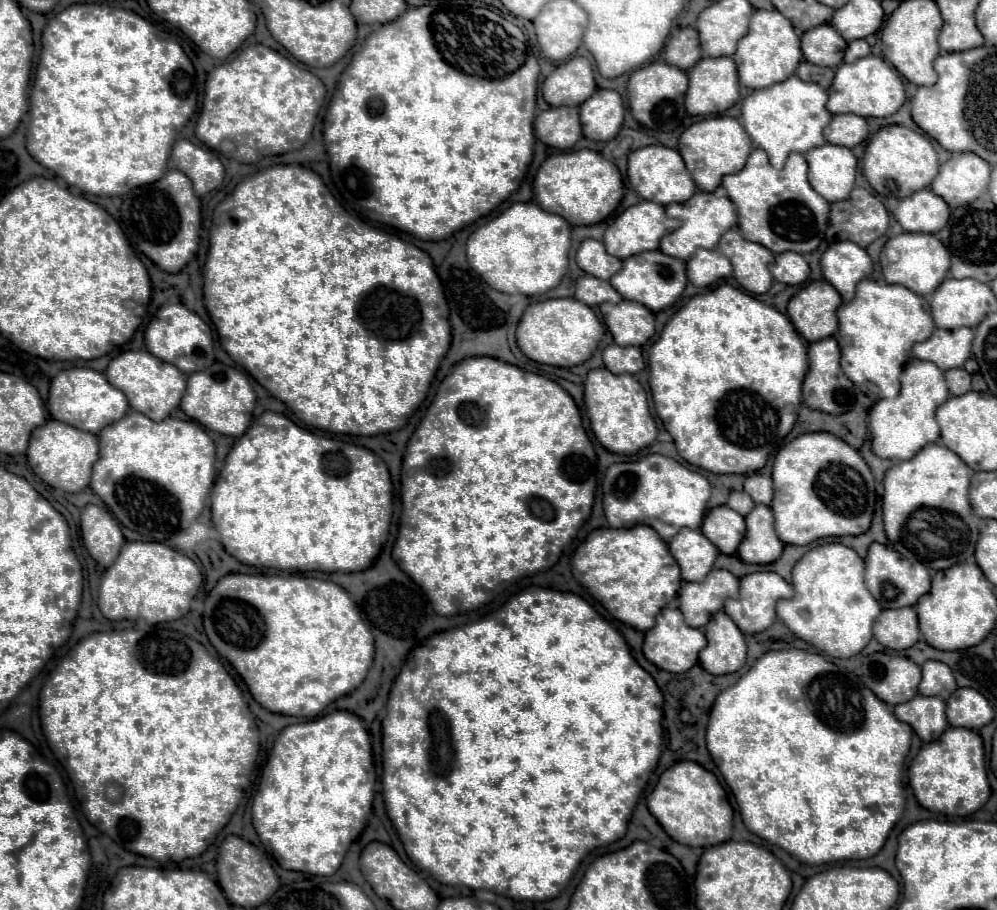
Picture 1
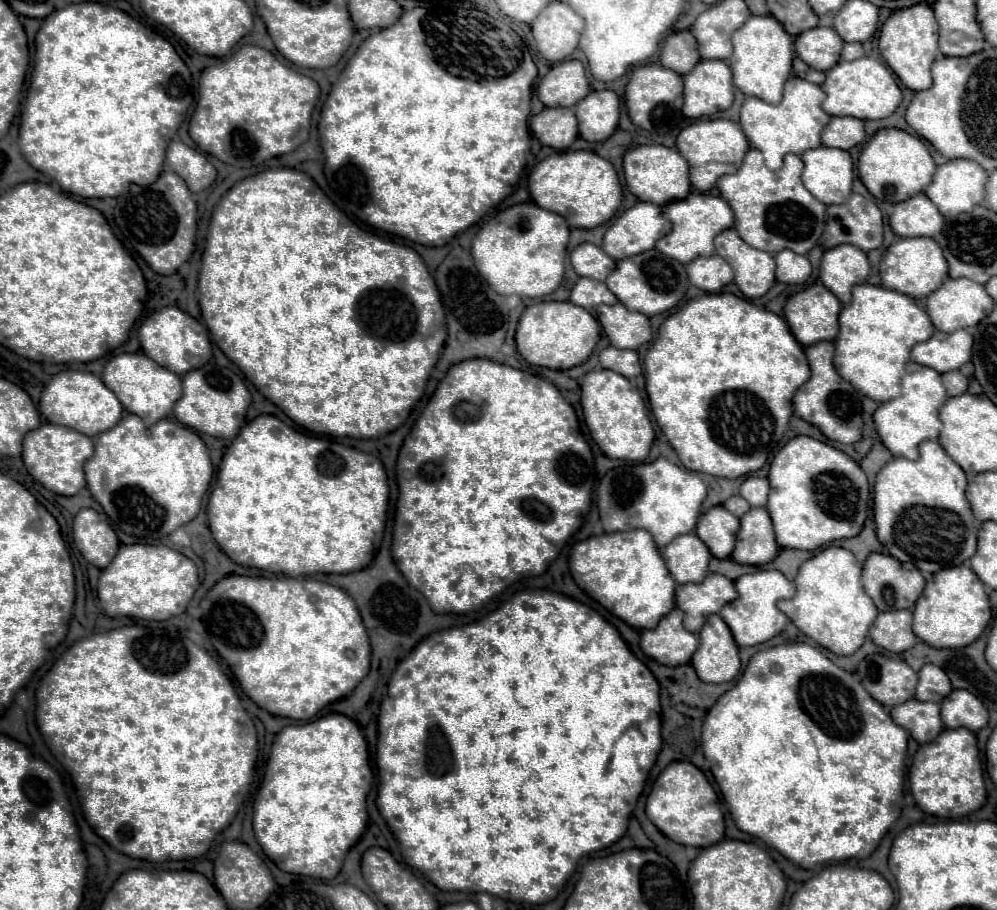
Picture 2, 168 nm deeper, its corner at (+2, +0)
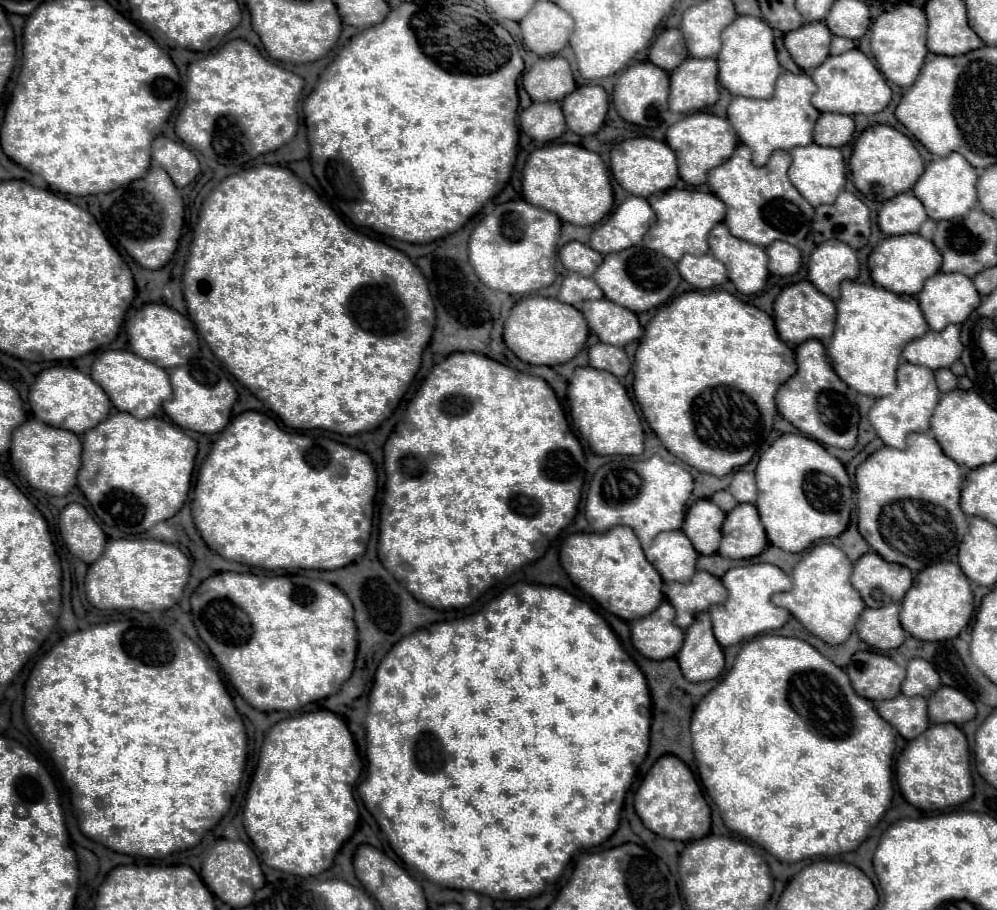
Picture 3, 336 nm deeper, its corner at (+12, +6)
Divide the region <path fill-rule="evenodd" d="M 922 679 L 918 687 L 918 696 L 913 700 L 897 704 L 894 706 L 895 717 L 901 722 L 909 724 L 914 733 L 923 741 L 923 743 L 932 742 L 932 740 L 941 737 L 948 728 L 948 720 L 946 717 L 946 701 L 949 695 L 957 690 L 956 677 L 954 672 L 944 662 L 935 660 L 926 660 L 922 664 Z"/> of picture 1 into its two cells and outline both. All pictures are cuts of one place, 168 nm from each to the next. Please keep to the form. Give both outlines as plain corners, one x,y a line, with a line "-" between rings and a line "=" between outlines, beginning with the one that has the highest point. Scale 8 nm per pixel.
926,660
922,664
922,679
918,687
918,695
941,698
944,701
957,690
954,672
944,662
=
915,696
913,700
894,706
895,717
909,724
923,743
941,737
948,728
946,701
937,696

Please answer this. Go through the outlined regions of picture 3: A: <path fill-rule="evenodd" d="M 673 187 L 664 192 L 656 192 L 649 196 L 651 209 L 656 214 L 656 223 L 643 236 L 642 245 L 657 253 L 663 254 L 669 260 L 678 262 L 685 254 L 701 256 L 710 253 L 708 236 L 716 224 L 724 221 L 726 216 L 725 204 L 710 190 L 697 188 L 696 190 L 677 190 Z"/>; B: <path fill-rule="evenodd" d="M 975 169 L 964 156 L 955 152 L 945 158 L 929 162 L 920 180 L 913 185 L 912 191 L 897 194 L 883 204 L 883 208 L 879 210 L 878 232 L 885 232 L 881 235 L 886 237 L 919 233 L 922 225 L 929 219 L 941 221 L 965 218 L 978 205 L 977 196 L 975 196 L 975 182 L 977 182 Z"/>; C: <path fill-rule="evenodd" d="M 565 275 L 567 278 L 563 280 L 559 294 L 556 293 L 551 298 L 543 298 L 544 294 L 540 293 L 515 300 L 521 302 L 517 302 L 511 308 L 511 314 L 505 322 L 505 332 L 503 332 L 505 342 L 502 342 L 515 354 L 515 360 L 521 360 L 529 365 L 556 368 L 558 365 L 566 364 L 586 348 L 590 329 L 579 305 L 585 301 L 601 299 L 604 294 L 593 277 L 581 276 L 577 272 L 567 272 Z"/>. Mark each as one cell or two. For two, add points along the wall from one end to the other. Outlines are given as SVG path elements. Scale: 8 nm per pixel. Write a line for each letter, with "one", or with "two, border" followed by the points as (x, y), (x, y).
A: one
B: two, border (912, 191), (922, 203), (929, 218)
C: two, border (554, 296), (560, 301), (578, 306)

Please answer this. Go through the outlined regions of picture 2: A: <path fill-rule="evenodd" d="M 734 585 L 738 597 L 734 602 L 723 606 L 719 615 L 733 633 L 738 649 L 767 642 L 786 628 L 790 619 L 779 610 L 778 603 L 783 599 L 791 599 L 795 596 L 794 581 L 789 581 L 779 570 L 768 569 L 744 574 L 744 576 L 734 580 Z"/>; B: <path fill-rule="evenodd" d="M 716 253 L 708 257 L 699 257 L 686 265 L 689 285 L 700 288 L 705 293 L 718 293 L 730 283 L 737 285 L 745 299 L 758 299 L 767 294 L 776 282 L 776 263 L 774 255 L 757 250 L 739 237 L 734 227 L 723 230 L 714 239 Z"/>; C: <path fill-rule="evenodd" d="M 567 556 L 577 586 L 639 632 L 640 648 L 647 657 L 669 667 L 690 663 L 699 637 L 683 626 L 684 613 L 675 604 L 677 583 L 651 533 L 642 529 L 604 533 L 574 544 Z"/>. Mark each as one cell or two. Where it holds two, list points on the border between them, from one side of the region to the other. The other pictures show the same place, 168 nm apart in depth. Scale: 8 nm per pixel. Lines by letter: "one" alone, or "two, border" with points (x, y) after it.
A: one
B: two, border (715, 254), (722, 257), (728, 263), (733, 273), (734, 282)
C: two, border (676, 607), (665, 614), (655, 627), (642, 629), (639, 632)

